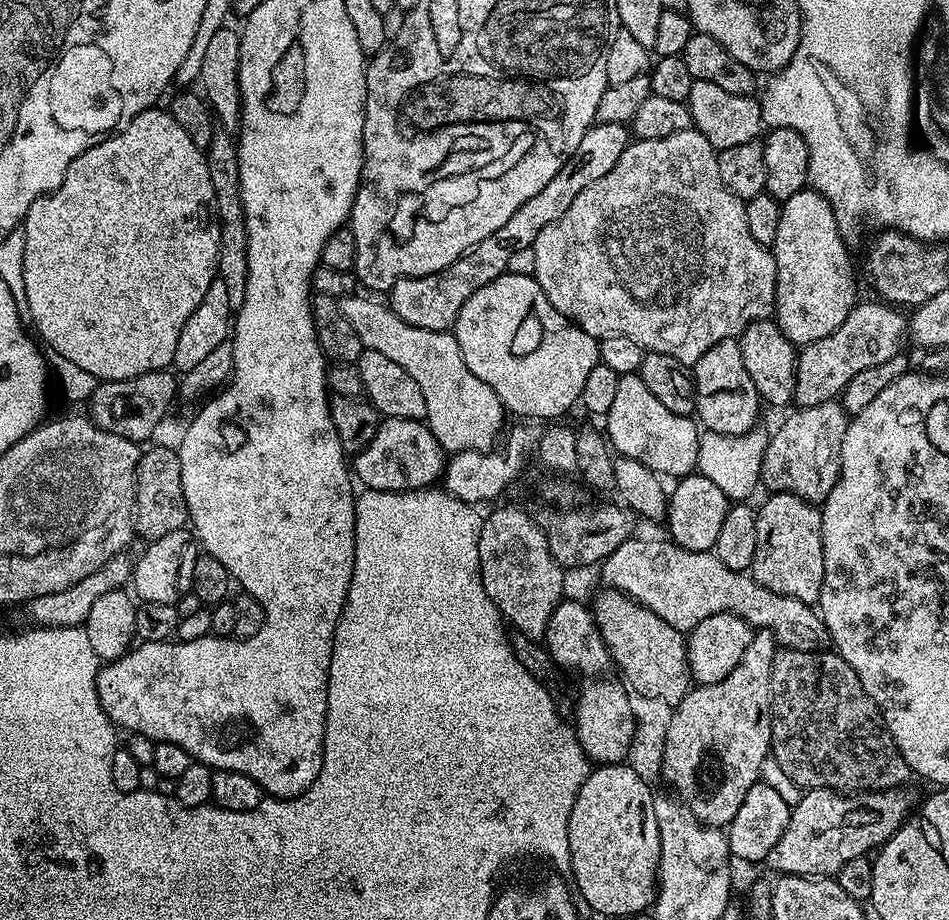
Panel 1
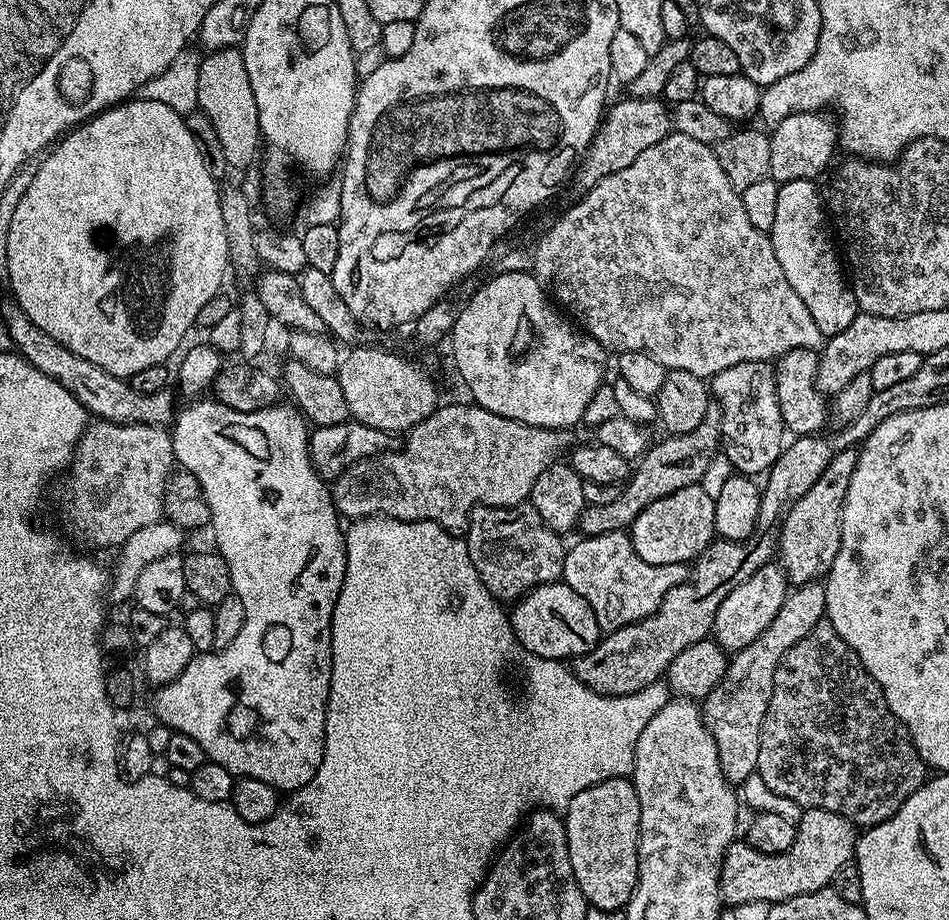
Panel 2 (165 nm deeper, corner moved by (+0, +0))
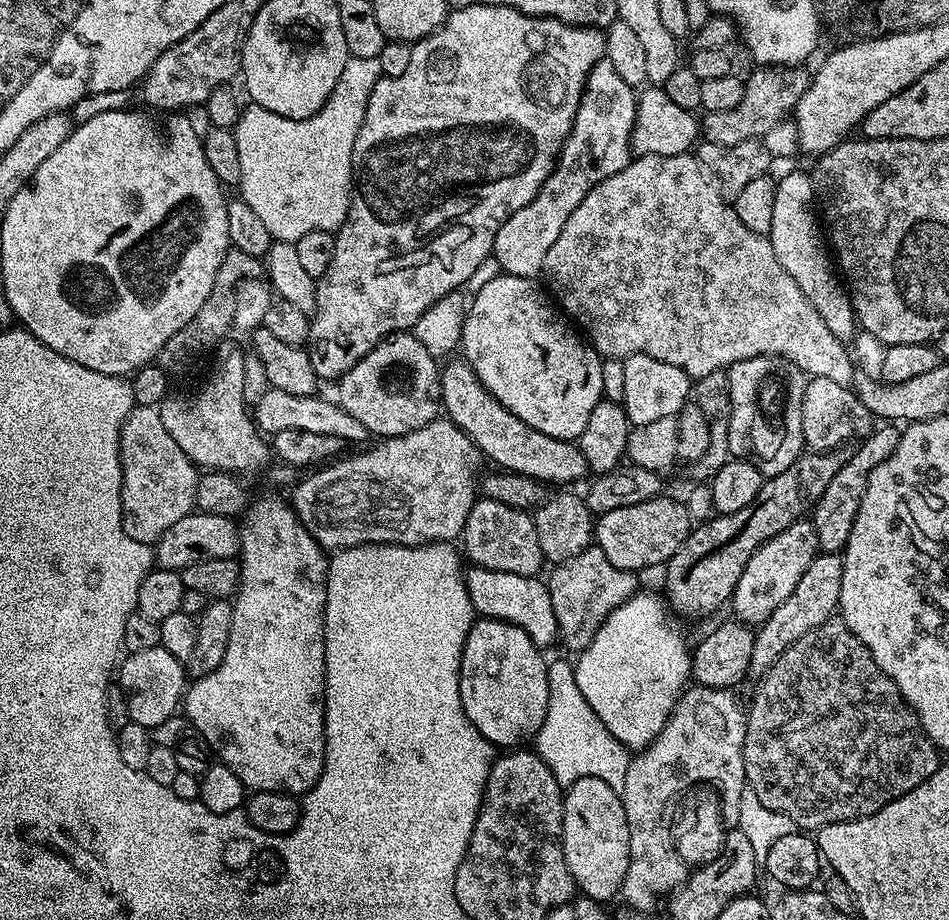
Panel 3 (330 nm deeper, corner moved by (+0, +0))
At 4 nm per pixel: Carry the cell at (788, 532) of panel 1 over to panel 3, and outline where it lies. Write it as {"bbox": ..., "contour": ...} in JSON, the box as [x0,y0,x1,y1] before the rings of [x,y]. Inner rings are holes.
{"bbox":[810,423,901,553],"contour":[[[881,423],[859,441],[860,449],[857,452],[853,451],[842,466],[842,470],[834,474],[834,482],[826,486],[826,494],[822,494],[810,516],[812,523],[816,525],[816,543],[820,552],[843,553],[850,538],[850,530],[854,530],[854,518],[858,518],[858,506],[862,506],[862,494],[866,494],[866,482],[874,466],[878,466],[886,458],[890,458],[890,454],[894,454],[900,441],[900,434],[901,429],[895,423]]]}

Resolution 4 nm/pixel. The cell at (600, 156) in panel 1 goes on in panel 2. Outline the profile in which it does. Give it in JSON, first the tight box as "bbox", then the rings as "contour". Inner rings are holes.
{"bbox":[574,96,673,193],"contour":[[[632,96],[628,100],[620,100],[616,105],[605,111],[599,128],[596,129],[596,137],[588,145],[574,172],[576,184],[581,193],[588,192],[602,178],[610,174],[618,174],[618,170],[626,170],[642,150],[650,150],[662,138],[666,138],[673,131],[672,113],[669,105],[663,99],[638,98]]]}

